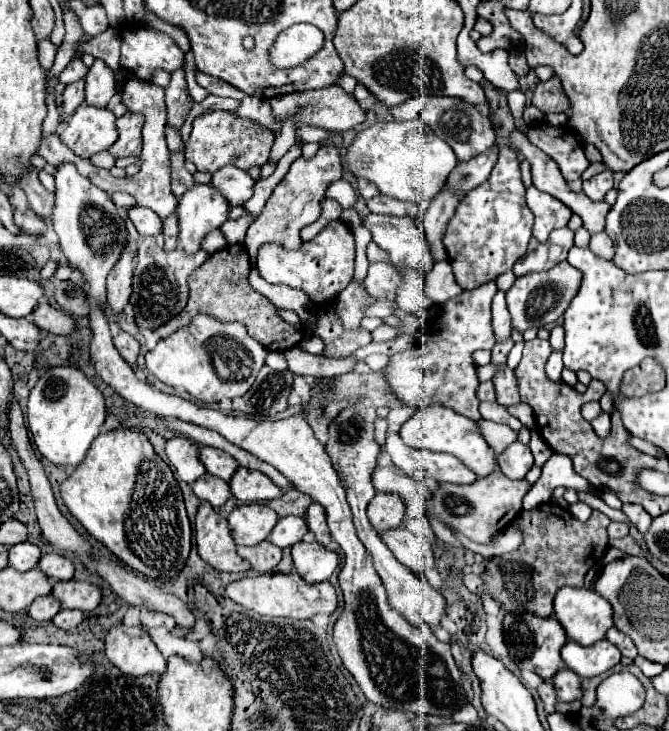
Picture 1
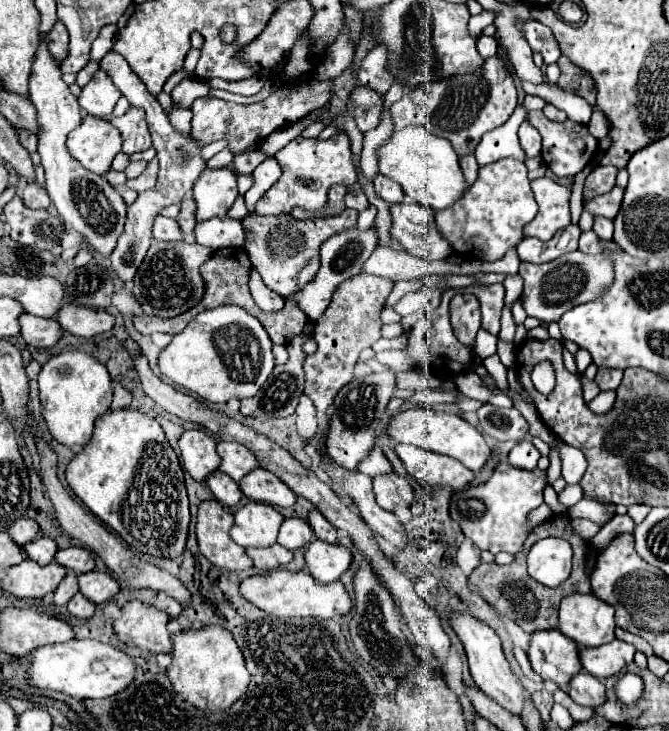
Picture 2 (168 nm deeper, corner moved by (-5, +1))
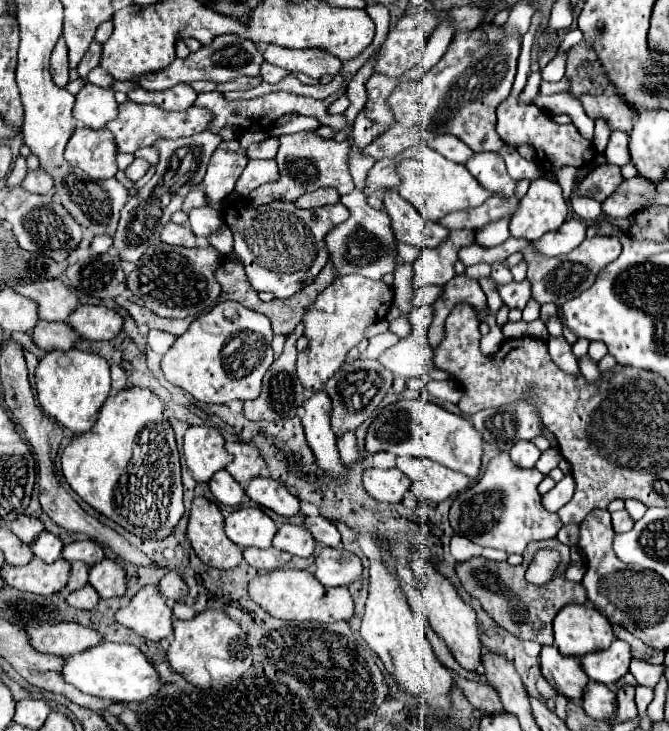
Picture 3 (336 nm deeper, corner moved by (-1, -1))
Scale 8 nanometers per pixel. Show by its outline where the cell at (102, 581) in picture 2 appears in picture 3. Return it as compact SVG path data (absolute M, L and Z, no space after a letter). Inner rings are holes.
M105 558L103 562L89 568L89 586L93 586L101 598L123 596L127 588L125 570L117 562Z

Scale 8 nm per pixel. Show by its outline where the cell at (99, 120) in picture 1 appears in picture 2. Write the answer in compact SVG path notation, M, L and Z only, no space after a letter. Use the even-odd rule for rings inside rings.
M85 116L81 126L77 126L67 138L69 154L83 164L83 168L105 174L111 170L111 160L121 152L119 130L101 118Z

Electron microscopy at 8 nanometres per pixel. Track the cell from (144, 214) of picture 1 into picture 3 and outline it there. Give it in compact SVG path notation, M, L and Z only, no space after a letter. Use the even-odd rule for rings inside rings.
M167 222L161 230L161 242L165 244L173 244L173 246L197 246L197 238L195 234L191 234L189 226L181 226L181 224L173 224Z

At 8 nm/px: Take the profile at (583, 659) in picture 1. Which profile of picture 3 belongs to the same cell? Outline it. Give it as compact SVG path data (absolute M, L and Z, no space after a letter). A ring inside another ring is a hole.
M615 640L607 650L591 652L581 658L581 666L585 674L601 684L613 684L623 674L629 672L631 662L631 646L623 640Z

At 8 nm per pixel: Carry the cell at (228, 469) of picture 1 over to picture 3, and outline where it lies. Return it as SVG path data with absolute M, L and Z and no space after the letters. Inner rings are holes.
M225 442L225 450L233 456L233 462L225 468L241 486L245 486L251 478L259 476L261 468L265 468L265 460L259 450L245 442Z

